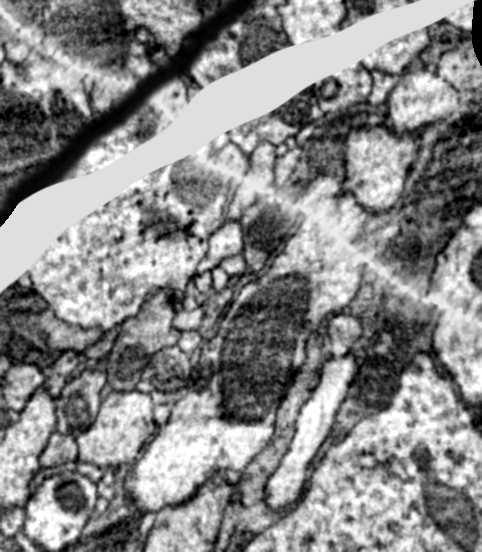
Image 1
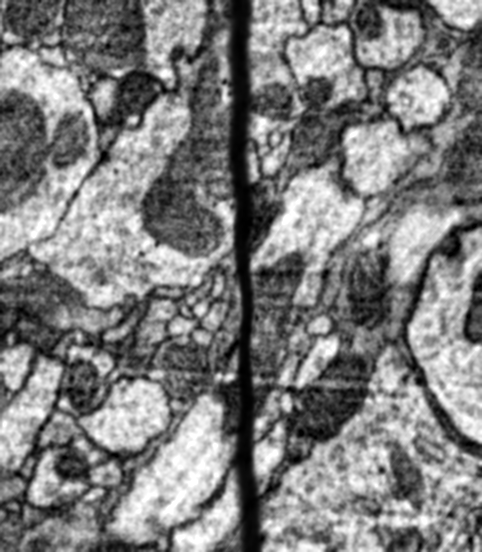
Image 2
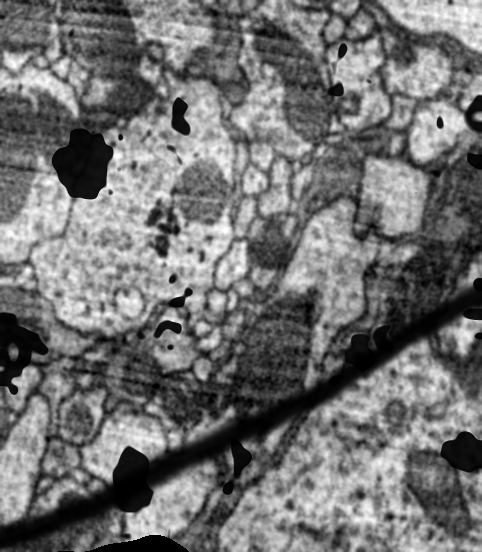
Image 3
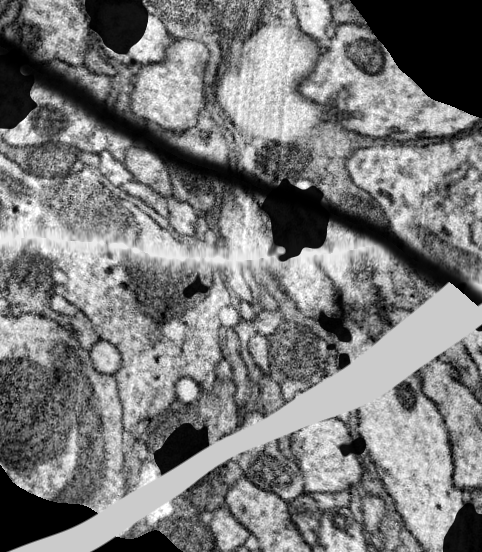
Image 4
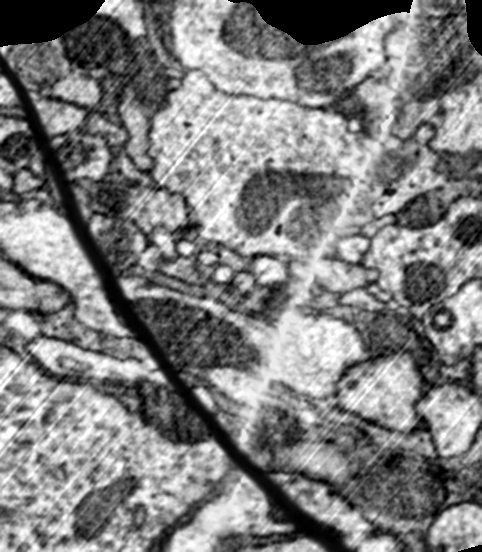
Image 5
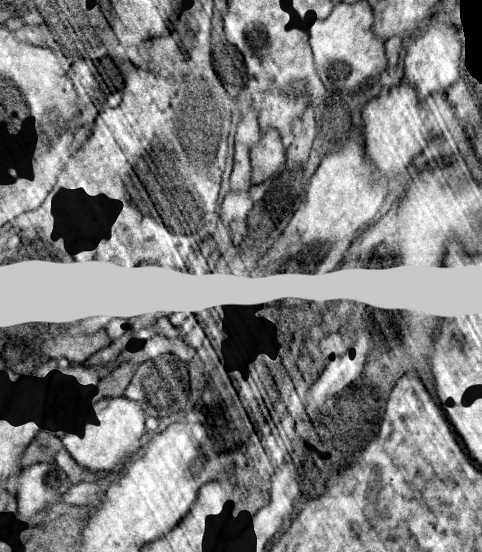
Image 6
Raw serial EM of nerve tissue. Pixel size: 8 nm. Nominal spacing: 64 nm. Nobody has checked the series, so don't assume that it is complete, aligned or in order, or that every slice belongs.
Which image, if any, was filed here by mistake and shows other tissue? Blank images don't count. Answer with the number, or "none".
none

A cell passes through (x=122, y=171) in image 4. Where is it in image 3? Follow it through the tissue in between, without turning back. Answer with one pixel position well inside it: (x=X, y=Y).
(x=253, y=182)

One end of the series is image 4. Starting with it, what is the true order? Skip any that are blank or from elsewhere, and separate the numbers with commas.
4, 6, 2, 5, 1, 3

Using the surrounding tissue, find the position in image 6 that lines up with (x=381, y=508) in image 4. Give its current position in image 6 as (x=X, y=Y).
(x=84, y=500)

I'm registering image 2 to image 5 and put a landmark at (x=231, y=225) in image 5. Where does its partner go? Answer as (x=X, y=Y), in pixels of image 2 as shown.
(x=194, y=257)

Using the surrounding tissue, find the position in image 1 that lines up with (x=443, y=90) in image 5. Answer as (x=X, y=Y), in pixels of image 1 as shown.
(x=115, y=26)

